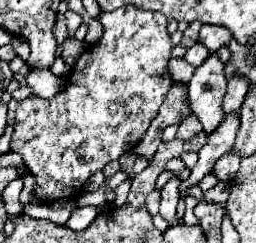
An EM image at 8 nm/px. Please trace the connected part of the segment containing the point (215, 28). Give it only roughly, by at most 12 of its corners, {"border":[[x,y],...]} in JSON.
{"border":[[203,25],[199,41],[209,49],[231,41],[227,27]]}

